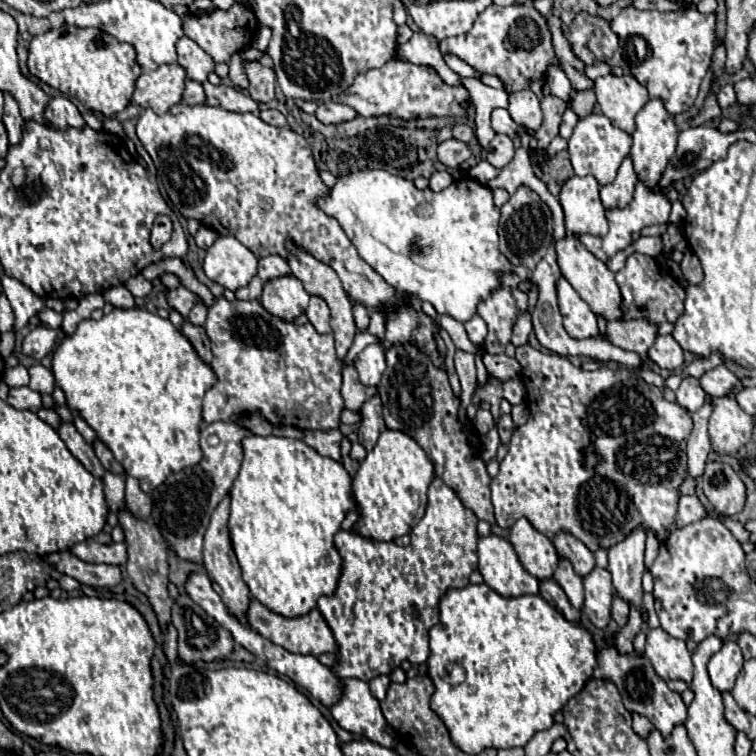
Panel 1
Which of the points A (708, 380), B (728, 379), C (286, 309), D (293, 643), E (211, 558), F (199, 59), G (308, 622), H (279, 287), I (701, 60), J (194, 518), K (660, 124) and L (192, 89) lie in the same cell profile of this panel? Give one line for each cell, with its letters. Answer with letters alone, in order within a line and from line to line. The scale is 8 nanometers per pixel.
A B
C H
D G
E
F
I
J
K
L

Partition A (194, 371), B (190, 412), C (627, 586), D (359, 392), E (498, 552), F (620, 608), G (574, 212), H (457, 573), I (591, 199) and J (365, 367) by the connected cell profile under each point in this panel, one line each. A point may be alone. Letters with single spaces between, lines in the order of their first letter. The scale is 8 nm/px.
A B
C
D
E
F
G I
H
J

